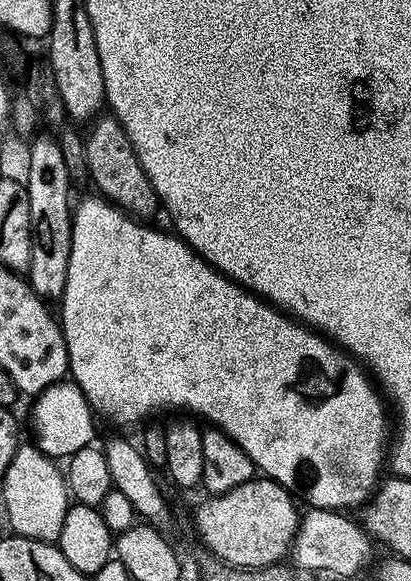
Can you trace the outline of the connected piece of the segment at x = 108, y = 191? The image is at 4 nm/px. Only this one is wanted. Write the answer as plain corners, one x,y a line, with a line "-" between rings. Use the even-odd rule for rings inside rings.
102,114
93,121
84,140
87,175
94,180
101,195
140,220
151,219
160,210
160,201
155,188
148,181
139,156
123,130
122,124
112,114

